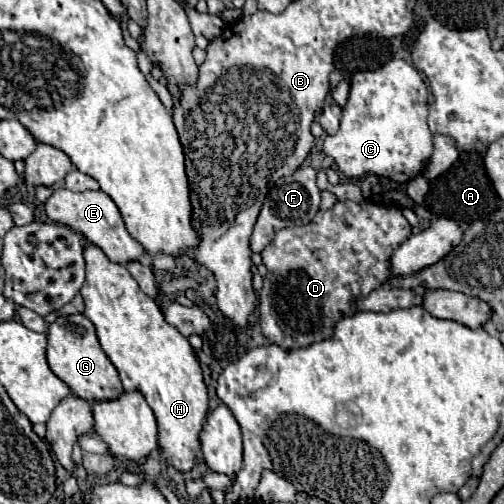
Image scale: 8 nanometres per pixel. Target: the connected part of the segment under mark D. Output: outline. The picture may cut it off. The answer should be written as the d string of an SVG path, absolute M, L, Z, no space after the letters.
M345 200L345 202L337 202L333 208L329 210L319 210L315 220L311 220L311 224L305 224L303 228L283 228L275 234L275 240L261 252L263 256L263 264L267 266L267 276L265 276L265 284L263 290L259 292L259 324L261 324L261 332L265 334L265 338L273 344L279 344L281 348L301 348L303 344L313 344L315 340L323 340L327 336L331 336L333 326L343 318L343 316L351 316L357 310L353 308L353 298L357 296L367 296L369 292L373 292L375 288L381 288L387 278L389 278L389 266L391 266L391 254L393 250L397 250L407 238L411 236L411 226L405 220L403 212L399 206L383 206L383 204L373 204L373 202L353 202L353 200Z

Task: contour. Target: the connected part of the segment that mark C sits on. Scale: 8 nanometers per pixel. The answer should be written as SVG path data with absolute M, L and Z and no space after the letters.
M391 60L373 72L369 70L357 72L351 78L351 92L343 108L341 128L335 136L325 138L323 152L335 158L335 164L347 178L361 178L365 174L375 174L391 178L395 182L409 182L425 170L433 152L433 134L427 128L427 110L429 110L427 106L429 106L427 86L417 68L405 60Z

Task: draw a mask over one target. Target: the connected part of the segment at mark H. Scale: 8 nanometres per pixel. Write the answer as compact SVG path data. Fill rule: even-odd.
M91 242L85 244L83 250L85 256L85 284L81 288L81 296L85 302L83 314L93 322L97 330L97 338L101 342L101 348L109 356L109 360L119 370L123 388L129 392L131 388L139 388L143 392L147 404L155 412L157 424L159 424L159 446L165 454L165 458L181 472L187 472L195 466L195 448L199 448L199 432L203 430L207 412L209 412L209 396L207 386L201 376L199 360L187 342L187 338L165 322L161 308L155 300L151 300L145 292L141 292L139 284L133 280L129 270L123 264L111 262L103 250Z

